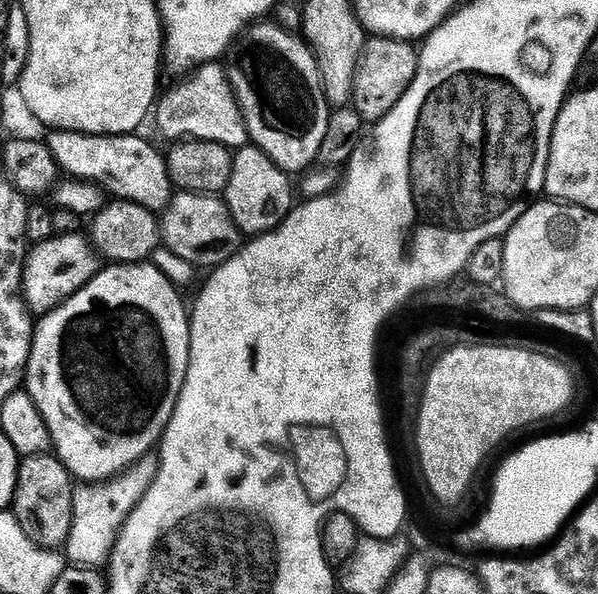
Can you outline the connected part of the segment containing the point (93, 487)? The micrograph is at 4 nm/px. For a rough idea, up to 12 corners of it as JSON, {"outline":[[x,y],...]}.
{"outline":[[147,455],[79,486],[66,553],[109,564],[120,529],[156,478]]}

